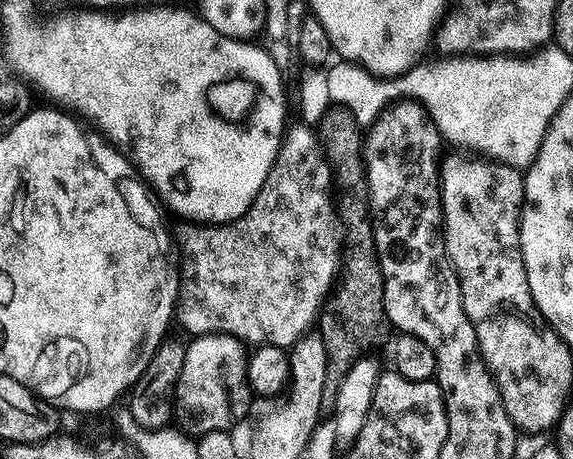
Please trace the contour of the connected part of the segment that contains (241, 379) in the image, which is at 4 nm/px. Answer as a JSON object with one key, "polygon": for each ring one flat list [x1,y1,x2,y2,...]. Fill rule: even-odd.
{"polygon":[[199,335,188,340,183,357,183,369,179,373,177,390,173,400,175,423,185,435,200,437,209,431,229,431,235,423,249,414,251,388,247,382,249,358,246,344,233,335]]}

